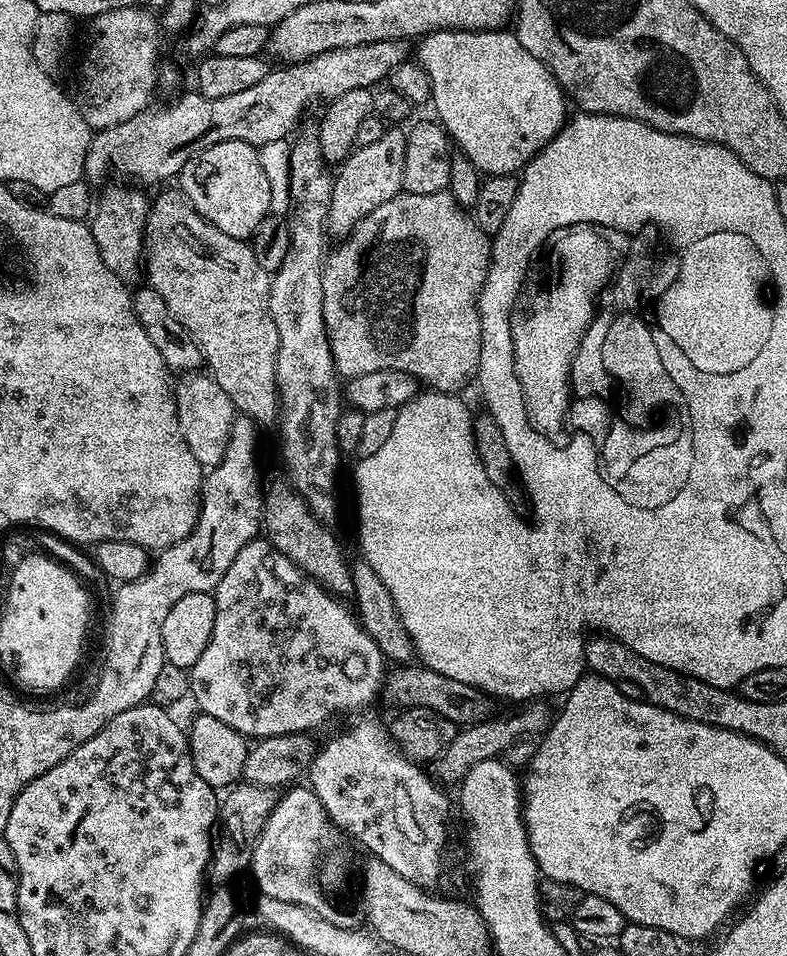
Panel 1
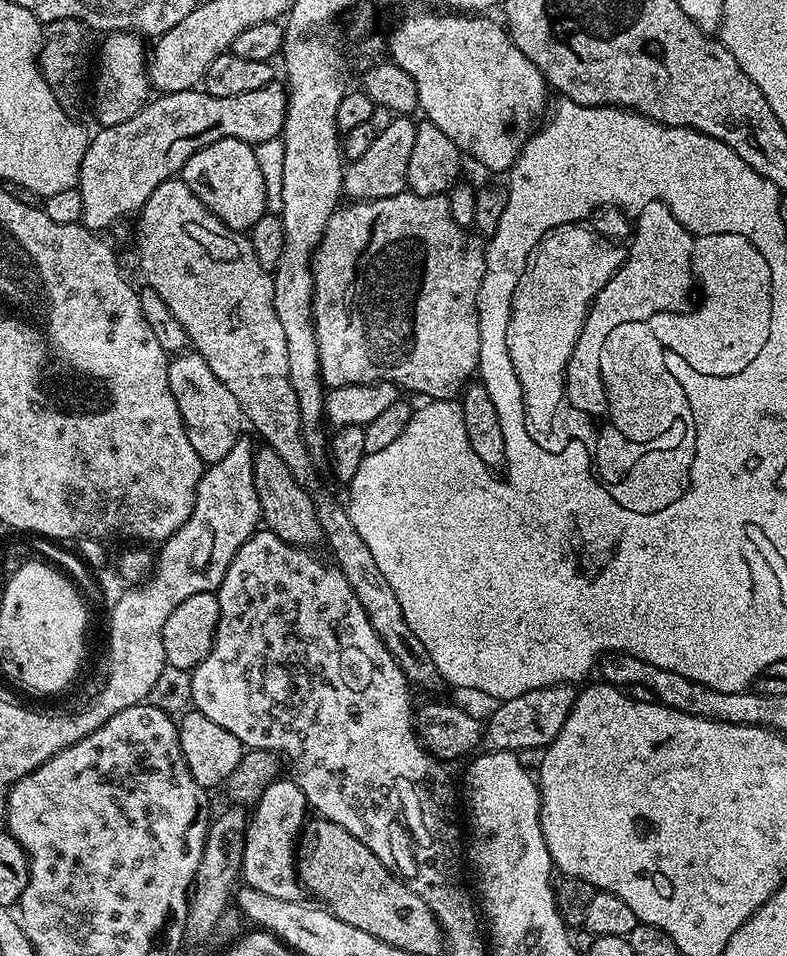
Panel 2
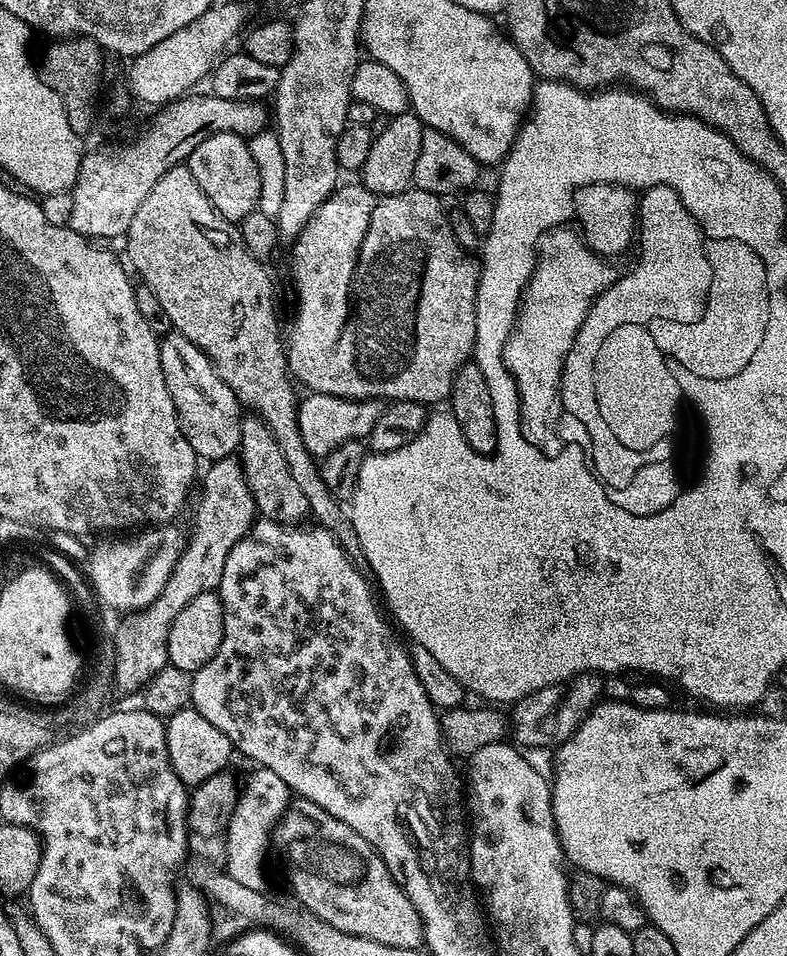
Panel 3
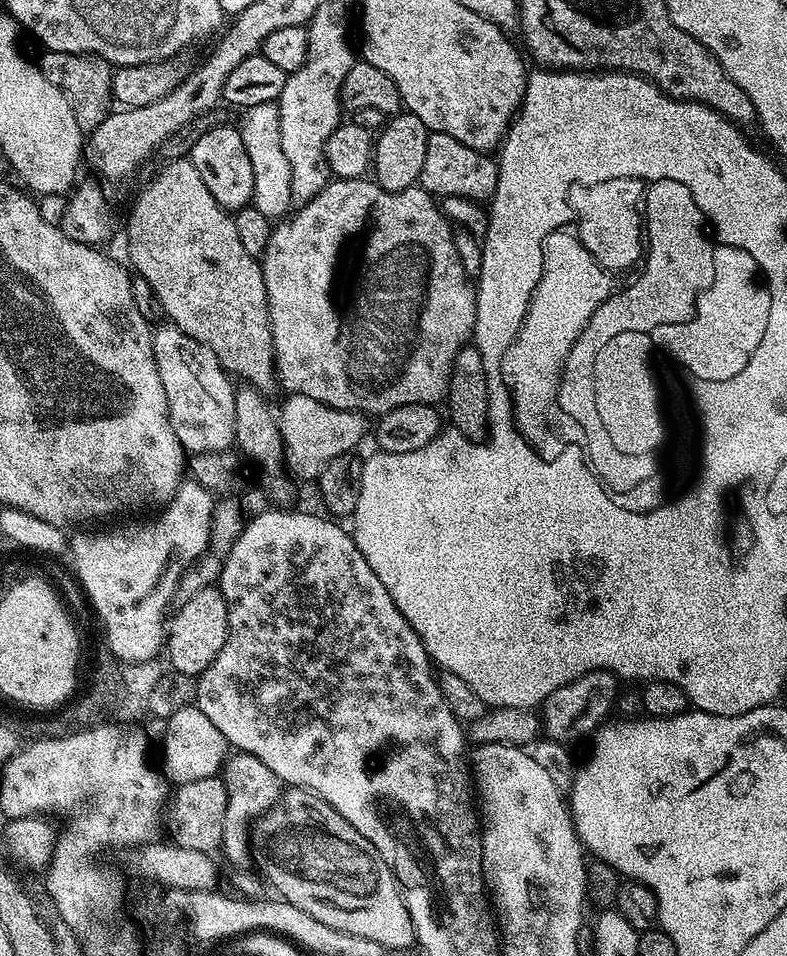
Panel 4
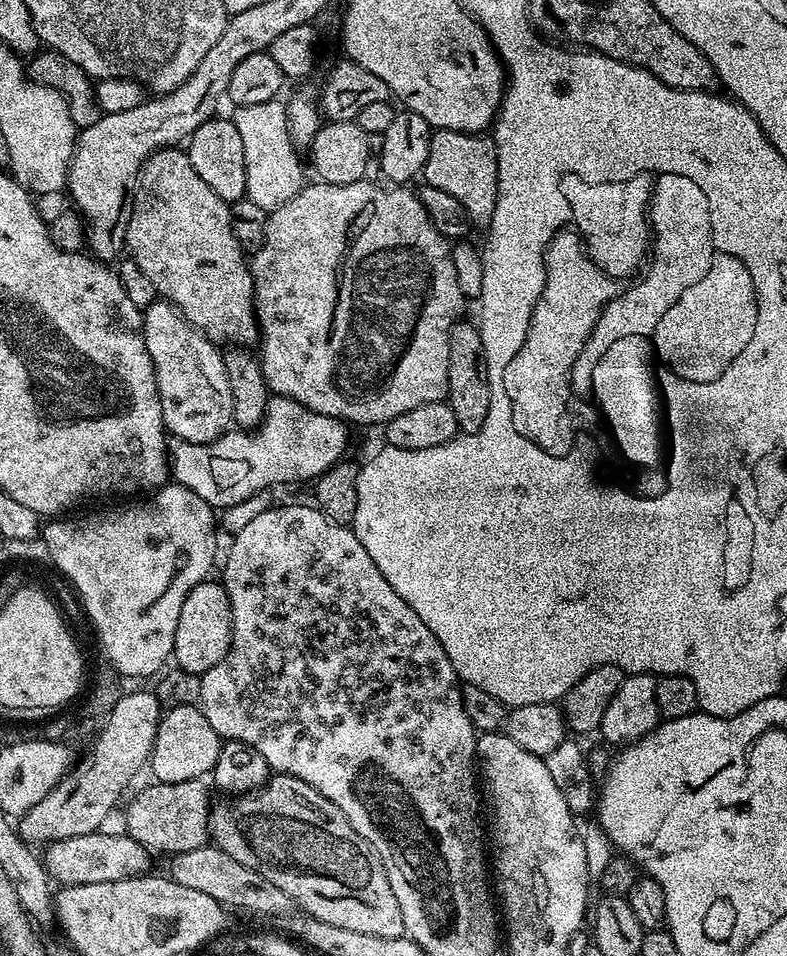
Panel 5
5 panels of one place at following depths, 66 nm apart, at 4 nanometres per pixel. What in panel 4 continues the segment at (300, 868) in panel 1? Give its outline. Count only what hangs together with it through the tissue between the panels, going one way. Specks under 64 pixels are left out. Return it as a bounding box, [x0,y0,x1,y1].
[222,751,282,866]

